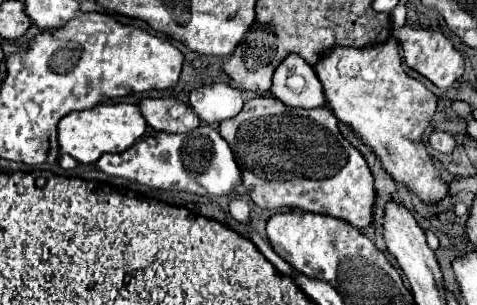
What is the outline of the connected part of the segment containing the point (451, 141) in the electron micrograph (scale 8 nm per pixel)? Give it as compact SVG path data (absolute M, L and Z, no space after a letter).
M431 132L431 136L429 136L429 144L437 150L437 152L441 152L441 154L451 154L453 150L455 150L455 138L451 136L451 134L447 134L447 132Z

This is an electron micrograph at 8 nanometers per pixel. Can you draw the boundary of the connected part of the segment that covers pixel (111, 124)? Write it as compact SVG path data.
M99 104L91 110L71 112L59 122L59 148L81 164L95 164L107 152L123 152L131 148L143 134L147 122L135 104Z

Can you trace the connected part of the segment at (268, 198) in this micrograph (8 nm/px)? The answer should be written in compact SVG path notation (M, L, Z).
M255 96L245 102L243 110L233 120L223 120L219 124L219 134L229 142L241 170L241 184L249 190L251 200L259 208L289 208L331 214L345 218L355 228L367 228L373 222L373 176L361 152L351 146L339 132L337 118L329 108L289 108L271 96Z

